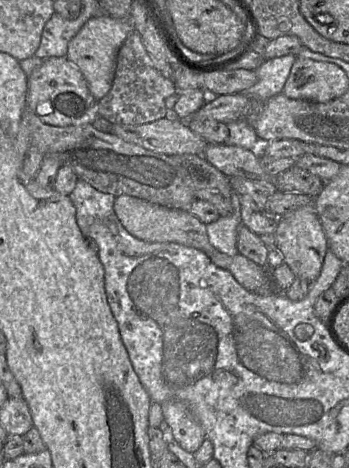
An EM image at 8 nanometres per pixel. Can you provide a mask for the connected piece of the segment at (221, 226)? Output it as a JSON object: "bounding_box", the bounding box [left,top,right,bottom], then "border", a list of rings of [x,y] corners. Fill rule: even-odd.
{"bounding_box":[206,190,241,256],"border":[[[232,190],[232,213],[225,217],[220,216],[216,221],[206,225],[210,244],[227,256],[238,254],[237,232],[238,226],[241,224],[239,197]]]}

